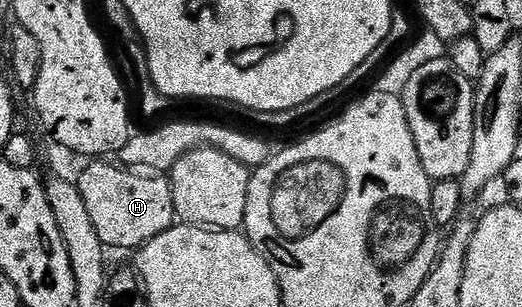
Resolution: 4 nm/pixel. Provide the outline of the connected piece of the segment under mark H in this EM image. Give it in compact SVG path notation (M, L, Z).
M91 161L77 186L97 237L107 249L120 247L123 251L134 252L153 241L153 237L176 226L173 189L166 174L140 173L122 165L114 167L111 161Z

